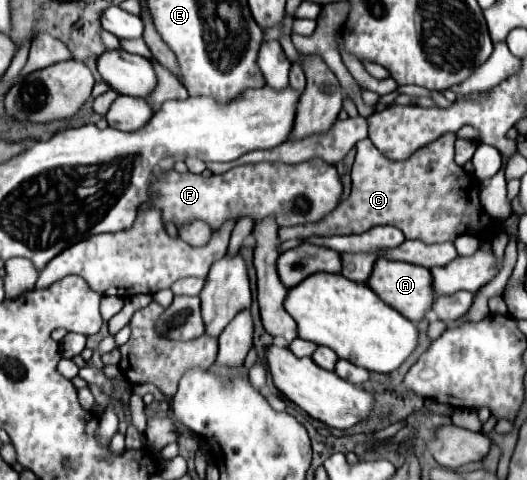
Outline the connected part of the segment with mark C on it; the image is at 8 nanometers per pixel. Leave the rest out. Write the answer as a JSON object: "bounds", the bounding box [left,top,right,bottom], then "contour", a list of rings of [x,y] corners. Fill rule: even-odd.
{"bounds":[277,133,497,243],"contour":[[[445,133],[417,149],[407,161],[389,161],[371,141],[359,141],[351,169],[351,195],[327,219],[315,225],[281,227],[277,233],[279,241],[311,235],[365,233],[379,223],[395,225],[407,239],[419,239],[423,243],[455,241],[459,235],[475,235],[483,241],[495,239],[497,223],[479,203],[480,183],[454,161],[455,139],[455,133]]]}

